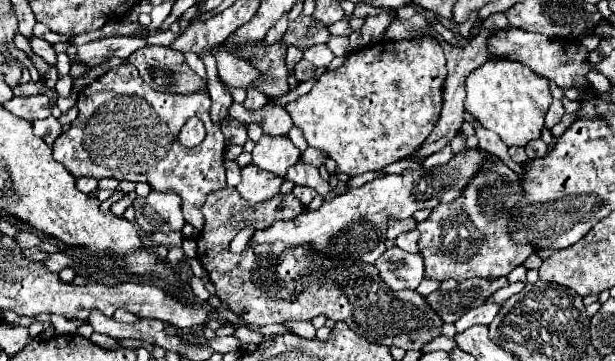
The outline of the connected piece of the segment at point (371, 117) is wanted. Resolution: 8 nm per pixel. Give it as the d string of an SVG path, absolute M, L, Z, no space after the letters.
M431 38L417 40L381 40L351 52L337 70L327 70L307 92L287 104L295 126L303 132L309 146L323 150L337 162L337 172L359 176L369 170L381 170L387 164L403 160L415 152L435 128L443 106L443 80L447 76L441 44Z

